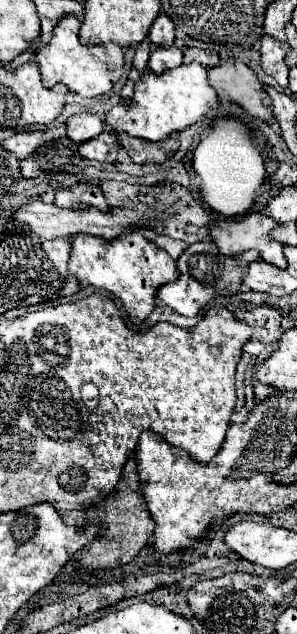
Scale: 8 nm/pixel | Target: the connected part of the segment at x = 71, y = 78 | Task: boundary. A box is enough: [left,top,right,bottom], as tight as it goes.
[37,17,125,99]

